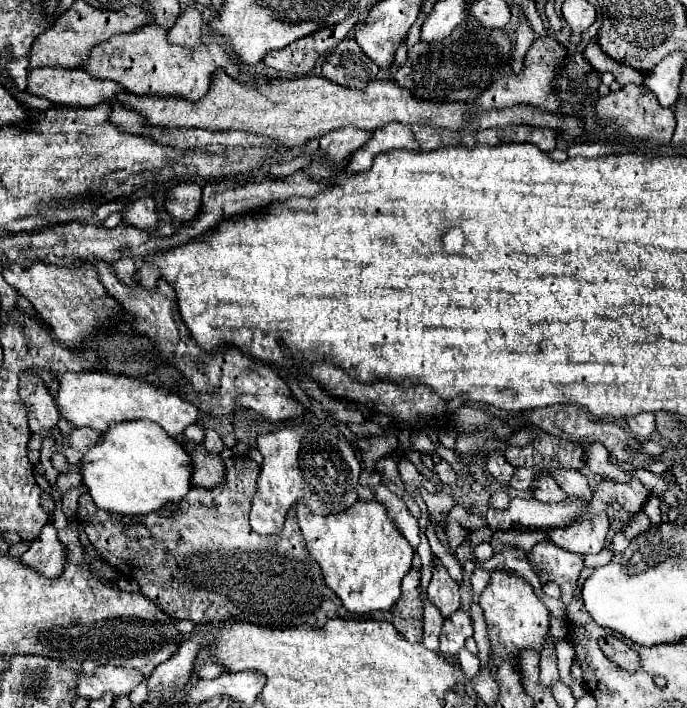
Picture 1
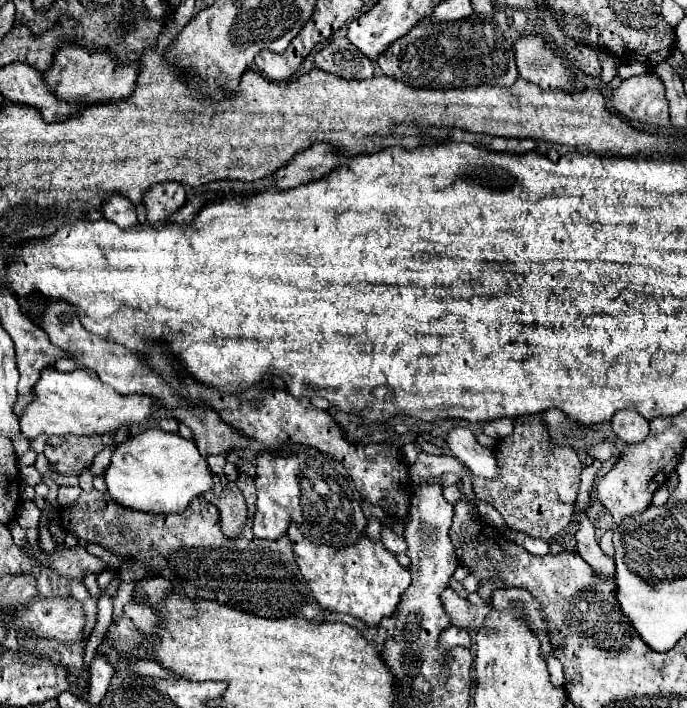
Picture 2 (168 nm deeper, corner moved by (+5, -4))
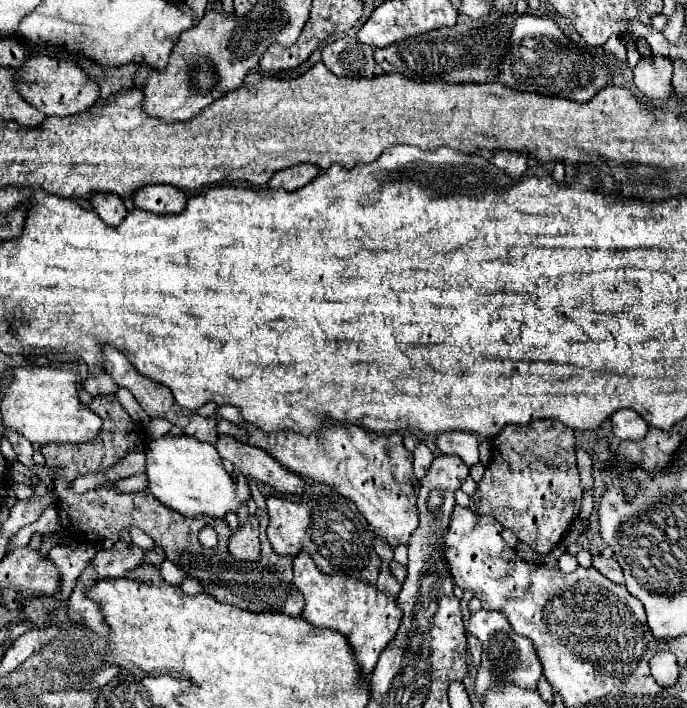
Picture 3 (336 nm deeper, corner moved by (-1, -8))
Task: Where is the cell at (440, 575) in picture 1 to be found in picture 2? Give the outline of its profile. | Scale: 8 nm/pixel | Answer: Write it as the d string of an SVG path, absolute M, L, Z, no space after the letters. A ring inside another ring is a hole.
M447 587L441 595L443 599L443 607L451 617L451 623L455 627L467 628L478 631L484 623L485 615L489 615L489 611L493 611L491 605L483 605L483 613L473 613L473 605L459 597L451 587Z

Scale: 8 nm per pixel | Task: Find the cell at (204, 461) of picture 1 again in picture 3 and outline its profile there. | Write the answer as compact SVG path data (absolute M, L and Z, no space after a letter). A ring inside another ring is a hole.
M249 515L247 523L237 527L229 539L229 553L237 561L257 561L259 559L259 519Z

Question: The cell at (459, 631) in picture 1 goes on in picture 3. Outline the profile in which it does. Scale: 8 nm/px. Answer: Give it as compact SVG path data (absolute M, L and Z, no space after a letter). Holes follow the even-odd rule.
M467 635L467 647L469 647L469 653L471 653L473 665L479 667L479 663L481 663L481 643L479 643L479 639L475 639L473 635Z

